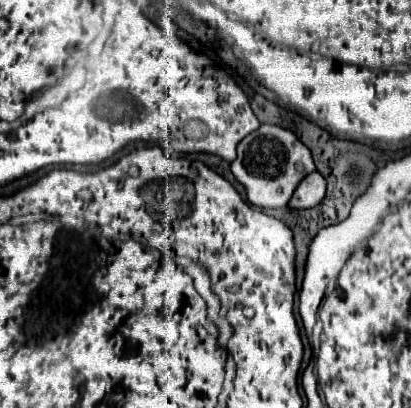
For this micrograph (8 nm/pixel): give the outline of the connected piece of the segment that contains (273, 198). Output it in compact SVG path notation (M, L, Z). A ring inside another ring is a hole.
M261 124L251 136L243 138L237 148L237 158L231 162L231 172L245 186L247 200L261 208L287 206L297 184L313 170L315 164L307 146L291 130L271 124Z

